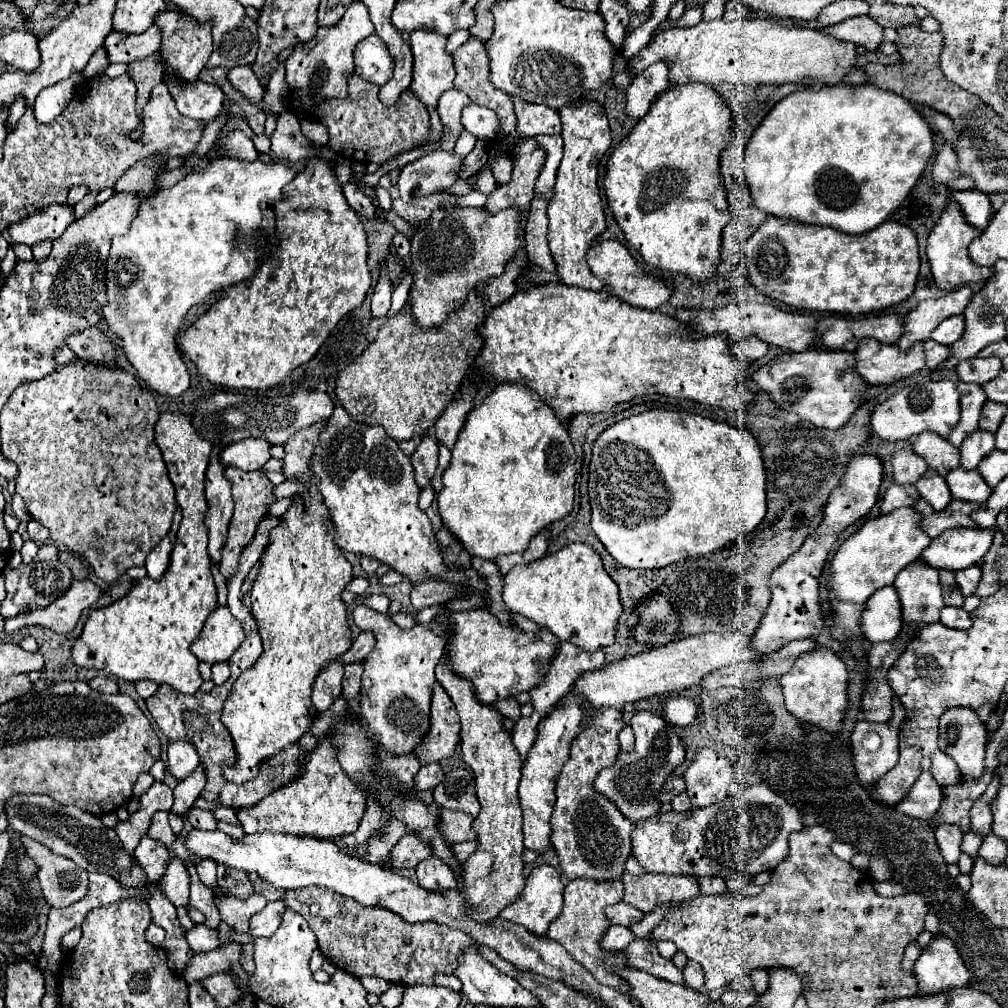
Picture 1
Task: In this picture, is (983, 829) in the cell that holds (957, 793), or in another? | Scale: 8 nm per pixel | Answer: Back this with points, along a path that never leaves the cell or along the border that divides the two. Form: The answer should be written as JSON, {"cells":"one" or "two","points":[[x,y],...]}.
{"cells":"two","points":[[970,831],[970,810],[976,803],[976,800],[984,795],[986,788],[992,783],[993,771]]}

